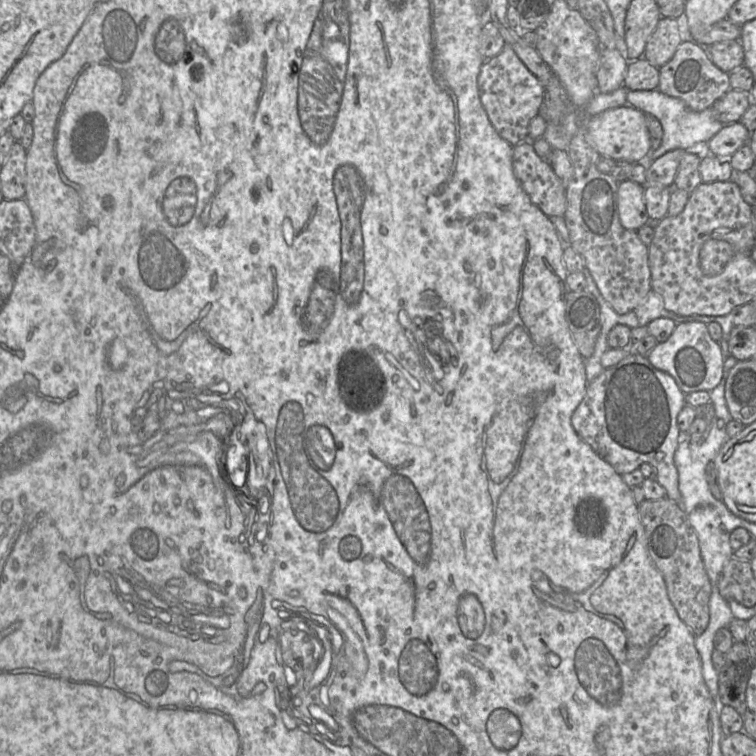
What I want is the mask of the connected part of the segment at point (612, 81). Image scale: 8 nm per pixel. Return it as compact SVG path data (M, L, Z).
M603 47L597 70L597 92L611 93L621 87L629 59L623 58L615 47Z

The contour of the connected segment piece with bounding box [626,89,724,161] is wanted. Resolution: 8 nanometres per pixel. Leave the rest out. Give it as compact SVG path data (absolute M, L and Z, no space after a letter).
M659 89L628 90L626 100L626 105L633 106L645 114L657 118L663 128L663 138L660 146L650 152L646 161L655 160L678 148L687 150L698 142L708 142L724 126L723 123L715 119L711 108L703 111L693 111L681 99L664 94Z

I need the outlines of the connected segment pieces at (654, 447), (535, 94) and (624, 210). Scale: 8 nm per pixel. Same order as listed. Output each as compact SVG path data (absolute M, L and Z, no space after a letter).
M629 354L616 365L603 369L600 375L587 385L583 399L572 413L571 425L576 434L618 474L630 473L644 463L653 466L656 470L656 481L666 490L666 498L680 503L681 494L674 456L683 439L677 418L685 405L686 394L671 375L655 368L647 355Z
M505 44L495 57L485 60L478 75L480 101L499 136L512 146L527 141L529 124L541 110L545 87L519 59L513 48Z
M624 180L618 185L618 210L622 226L637 231L649 223L644 200L644 185Z

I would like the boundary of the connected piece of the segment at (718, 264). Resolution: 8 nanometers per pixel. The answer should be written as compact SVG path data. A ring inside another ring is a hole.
M710 239L700 250L700 268L706 276L716 276L724 271L735 256L733 246L724 240Z

